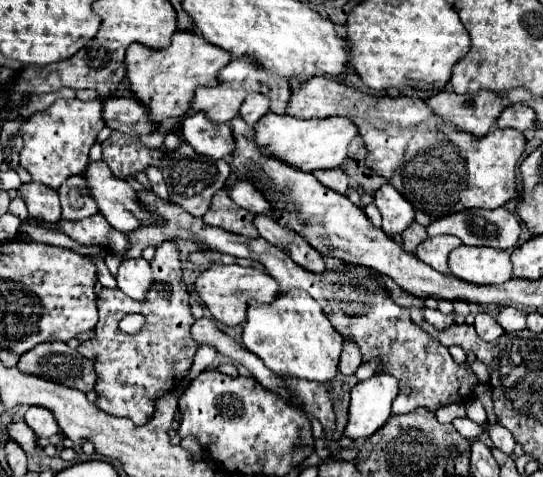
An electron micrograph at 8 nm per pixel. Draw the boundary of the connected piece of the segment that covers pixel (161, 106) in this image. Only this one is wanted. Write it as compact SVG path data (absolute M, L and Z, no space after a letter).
M176 31L172 43L164 49L150 49L142 43L132 43L126 51L126 77L136 99L152 111L152 121L162 123L168 117L184 117L194 101L198 87L216 87L216 73L230 63L232 55L220 47L212 47L196 31Z

